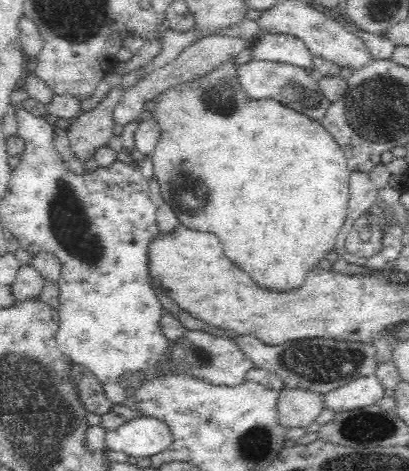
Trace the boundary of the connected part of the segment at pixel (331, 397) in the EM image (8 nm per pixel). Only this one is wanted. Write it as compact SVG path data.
M369 374L349 380L347 384L325 392L321 395L321 399L323 408L339 413L375 404L385 396L383 390L375 374Z

